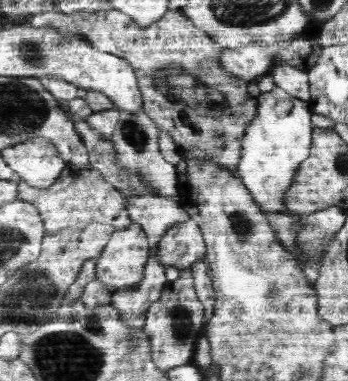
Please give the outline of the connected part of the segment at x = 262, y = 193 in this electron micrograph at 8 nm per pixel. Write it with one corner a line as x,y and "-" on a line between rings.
276,85
270,92
262,92
257,96
257,110
249,125
245,128
244,136
241,138
241,157
237,164
236,174
242,179
246,188
253,196
254,202
258,204
264,213
280,211
280,213
291,214
283,204
283,196
291,185
293,174
297,166
308,158
312,144
312,109
308,101
292,96
288,91

